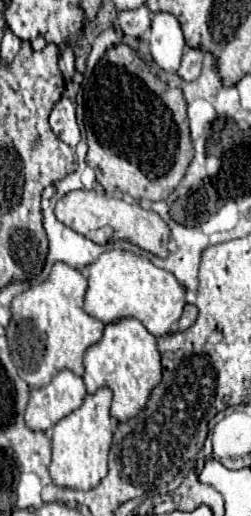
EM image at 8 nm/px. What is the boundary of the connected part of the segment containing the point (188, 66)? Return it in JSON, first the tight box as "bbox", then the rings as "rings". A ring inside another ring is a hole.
{"bbox":[178,48,202,82],"rings":[[[188,48],[184,52],[184,58],[182,58],[182,66],[178,70],[178,76],[186,82],[194,82],[198,76],[200,76],[200,70],[202,70],[202,52],[200,50],[194,50],[194,48]]]}

